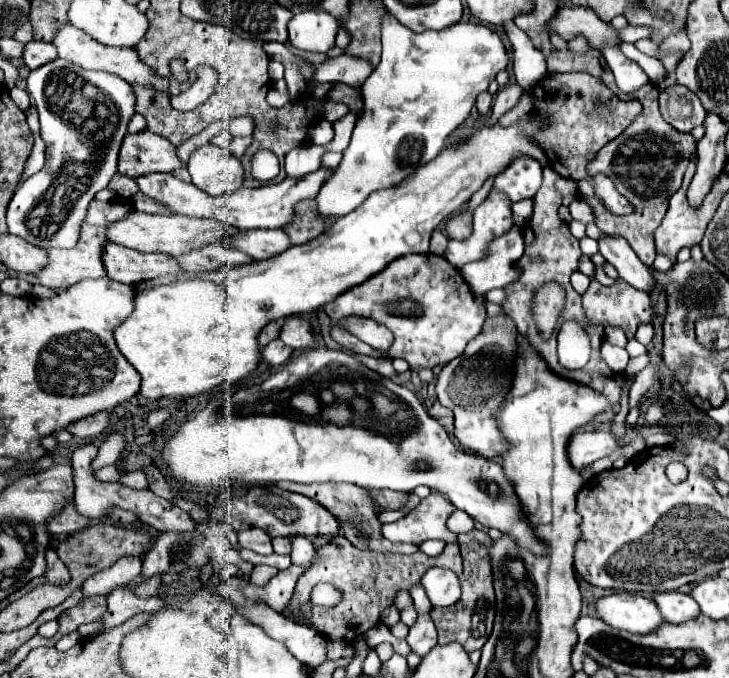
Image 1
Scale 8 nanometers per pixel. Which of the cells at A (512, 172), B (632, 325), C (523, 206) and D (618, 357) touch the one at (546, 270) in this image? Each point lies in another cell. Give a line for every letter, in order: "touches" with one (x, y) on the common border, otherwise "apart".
A: touches (541, 184)
B: touches (586, 313)
C: touches (531, 213)
D: touches (603, 360)

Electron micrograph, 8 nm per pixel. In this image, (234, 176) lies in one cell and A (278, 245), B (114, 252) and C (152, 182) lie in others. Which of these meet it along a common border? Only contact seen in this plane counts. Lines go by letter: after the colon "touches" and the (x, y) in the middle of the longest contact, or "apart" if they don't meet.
A: apart
B: apart
C: touches (213, 195)

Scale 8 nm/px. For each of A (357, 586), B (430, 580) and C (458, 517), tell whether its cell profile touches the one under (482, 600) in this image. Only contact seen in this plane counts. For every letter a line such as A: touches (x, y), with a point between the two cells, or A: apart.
A: touches (461, 557)
B: touches (457, 600)
C: touches (465, 531)

